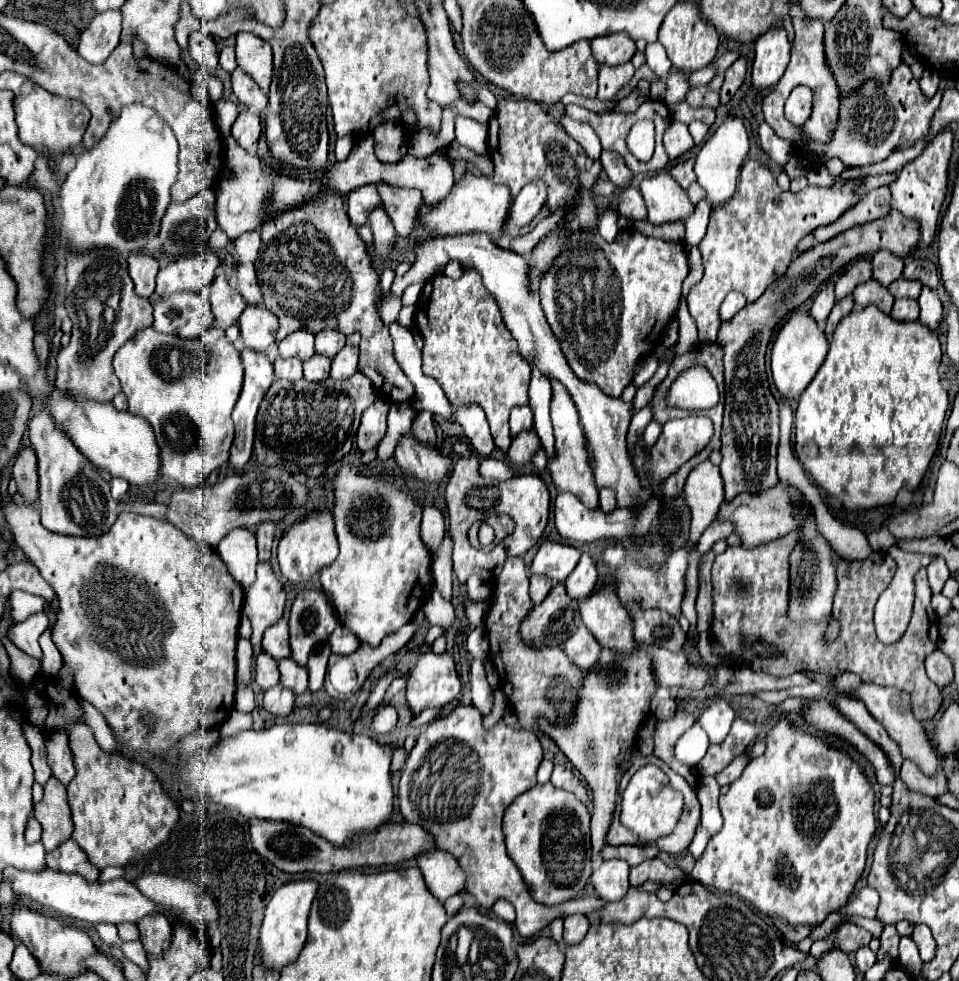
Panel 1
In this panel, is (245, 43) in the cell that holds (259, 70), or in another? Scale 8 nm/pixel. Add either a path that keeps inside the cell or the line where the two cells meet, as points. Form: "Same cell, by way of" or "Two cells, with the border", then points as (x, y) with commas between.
Same cell, by way of (256, 57)

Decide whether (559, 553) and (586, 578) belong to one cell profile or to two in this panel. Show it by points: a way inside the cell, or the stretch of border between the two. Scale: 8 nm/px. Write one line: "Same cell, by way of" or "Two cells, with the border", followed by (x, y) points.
Two cells, with the border (564, 584), (568, 576), (578, 565), (581, 553)

